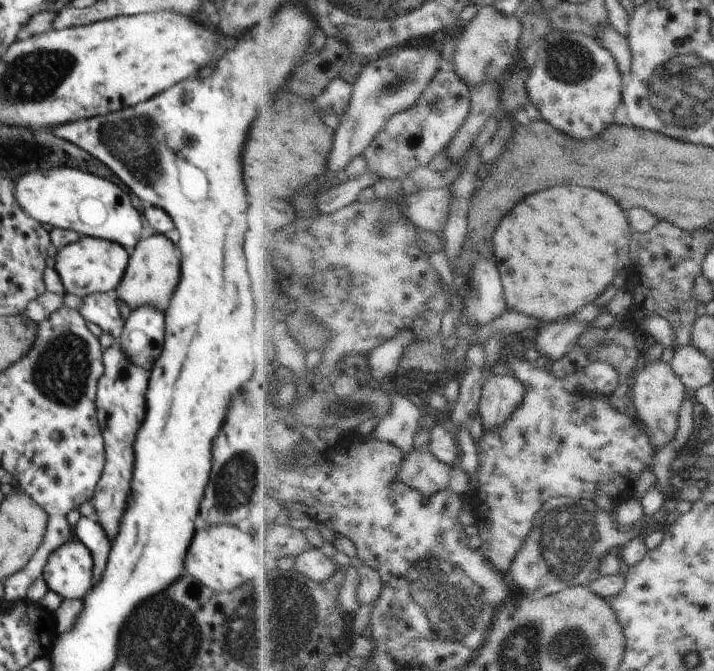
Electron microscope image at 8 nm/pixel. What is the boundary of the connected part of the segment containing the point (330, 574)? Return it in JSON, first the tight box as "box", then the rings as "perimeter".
{"box":[290,548,340,583],"perimeter":[[[318,548],[301,554],[297,559],[290,563],[291,568],[312,577],[316,582],[323,583],[336,578],[336,574],[340,572],[340,567],[334,558],[326,556],[325,552]]]}

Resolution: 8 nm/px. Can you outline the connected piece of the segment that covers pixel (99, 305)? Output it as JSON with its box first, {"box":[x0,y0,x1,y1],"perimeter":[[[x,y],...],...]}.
{"box":[79,293,124,340],"perimeter":[[[92,293],[82,300],[79,313],[86,322],[100,326],[103,333],[112,334],[118,340],[124,328],[124,318],[120,316],[120,309],[114,302],[114,295],[110,293]]]}

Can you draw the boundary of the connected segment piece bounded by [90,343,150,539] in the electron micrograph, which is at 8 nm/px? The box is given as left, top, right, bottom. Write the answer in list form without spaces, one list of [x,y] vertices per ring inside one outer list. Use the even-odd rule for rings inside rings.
[[[117,343],[103,349],[103,352],[104,374],[98,380],[98,390],[96,390],[96,418],[104,438],[106,462],[90,502],[96,510],[100,526],[104,528],[106,536],[110,539],[116,538],[116,532],[118,532],[116,526],[118,526],[118,520],[122,518],[126,492],[130,490],[130,468],[134,460],[132,444],[134,444],[138,424],[142,424],[144,420],[144,410],[146,410],[144,394],[146,394],[150,373],[132,364]]]

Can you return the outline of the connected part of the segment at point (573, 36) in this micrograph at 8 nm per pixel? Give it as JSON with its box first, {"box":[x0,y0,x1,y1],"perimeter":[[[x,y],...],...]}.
{"box":[529,30,625,141],"perimeter":[[[555,30],[548,38],[541,39],[534,50],[534,63],[530,80],[529,93],[533,103],[543,113],[543,118],[578,140],[589,141],[598,134],[604,134],[608,126],[616,124],[616,110],[625,103],[625,86],[622,84],[622,69],[610,49],[599,39],[583,32]]]}

